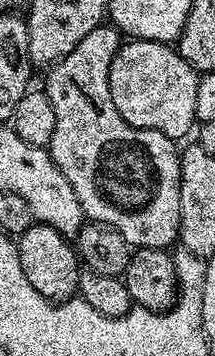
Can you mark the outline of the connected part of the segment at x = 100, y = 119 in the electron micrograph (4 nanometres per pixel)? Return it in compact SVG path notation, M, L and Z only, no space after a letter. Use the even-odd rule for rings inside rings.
M115 26L94 27L78 44L47 71L46 93L54 104L54 136L50 153L54 164L70 180L78 204L82 204L89 223L117 230L132 248L163 250L177 241L180 232L180 156L177 143L157 130L134 128L122 120L110 96L110 64L122 45L122 35Z

